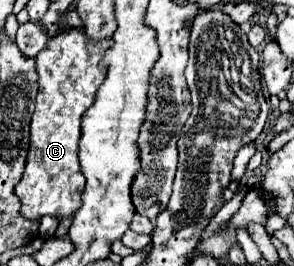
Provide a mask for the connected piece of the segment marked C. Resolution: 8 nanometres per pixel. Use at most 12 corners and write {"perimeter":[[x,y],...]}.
{"perimeter":[[82,28],[34,58],[24,218],[82,206],[80,118],[112,38]]}

